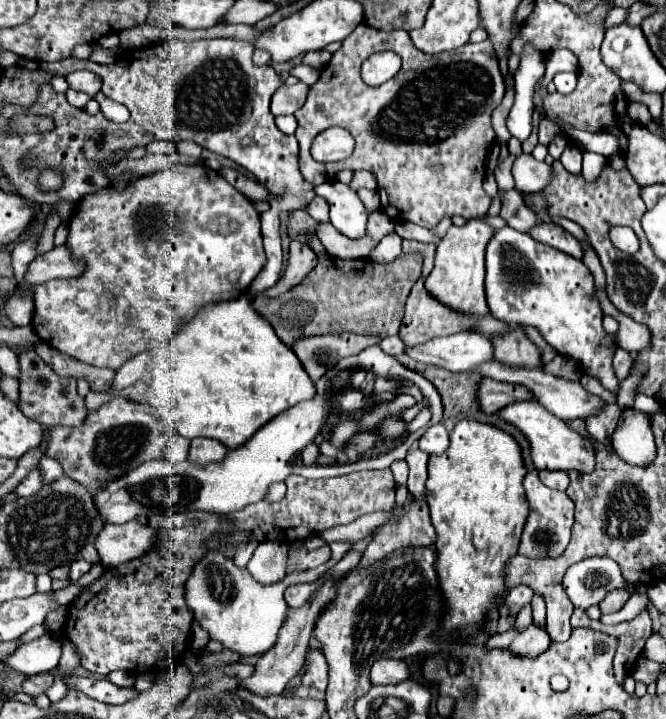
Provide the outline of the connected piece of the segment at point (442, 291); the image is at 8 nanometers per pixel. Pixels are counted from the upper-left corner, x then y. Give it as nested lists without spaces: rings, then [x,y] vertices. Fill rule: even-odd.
[[[471,217],[463,227],[451,227],[447,235],[437,245],[435,269],[425,281],[425,287],[435,299],[447,303],[447,307],[469,313],[469,315],[487,315],[485,301],[485,247],[493,237],[495,229],[485,221],[485,217]]]

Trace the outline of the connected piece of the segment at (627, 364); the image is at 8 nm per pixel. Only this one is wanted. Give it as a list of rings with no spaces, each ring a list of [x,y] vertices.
[[[619,349],[619,351],[615,353],[615,357],[613,357],[613,369],[615,369],[615,375],[617,375],[621,381],[623,381],[623,377],[629,373],[631,365],[633,365],[631,353]]]

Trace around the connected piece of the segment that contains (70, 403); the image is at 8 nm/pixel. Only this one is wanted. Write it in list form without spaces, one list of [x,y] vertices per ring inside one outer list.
[[[25,349],[19,355],[19,365],[21,365],[19,409],[23,411],[25,417],[37,421],[43,427],[57,427],[57,425],[79,427],[85,421],[85,417],[87,417],[85,399],[77,395],[75,379],[63,379],[63,377],[55,375],[51,371],[51,367],[47,367],[33,349]]]

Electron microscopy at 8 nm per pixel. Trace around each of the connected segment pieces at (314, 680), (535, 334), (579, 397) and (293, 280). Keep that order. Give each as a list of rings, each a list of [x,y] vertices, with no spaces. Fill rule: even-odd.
[[[309,651],[307,661],[309,661],[309,669],[307,669],[307,675],[303,677],[303,685],[325,691],[327,675],[329,675],[329,665],[327,665],[325,655],[321,651]]]
[[[523,327],[523,333],[541,349],[541,353],[543,353],[543,363],[549,363],[549,361],[557,355],[557,351],[539,335],[539,331],[535,331],[535,327]]]
[[[491,361],[491,363],[483,363],[483,367],[479,367],[479,373],[483,373],[485,377],[491,377],[491,379],[497,379],[497,381],[509,381],[509,383],[519,383],[519,385],[527,387],[535,395],[535,399],[547,411],[557,415],[559,419],[569,419],[569,421],[571,419],[587,419],[591,415],[597,415],[607,405],[605,399],[601,399],[599,395],[589,393],[581,383],[573,383],[573,381],[549,375],[549,373],[543,371],[543,367],[537,367],[537,369],[519,367],[519,369],[515,369],[515,367],[501,365],[499,361]]]
[[[291,241],[289,261],[287,261],[287,269],[285,269],[283,277],[271,289],[263,291],[261,295],[263,297],[279,297],[279,295],[287,293],[291,287],[299,285],[305,279],[305,275],[315,267],[315,263],[317,263],[317,257],[311,247],[307,247],[299,241]]]

